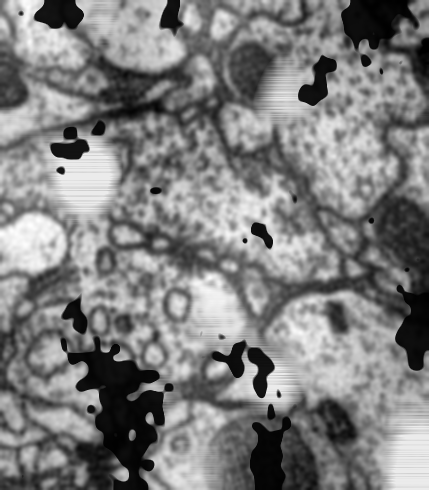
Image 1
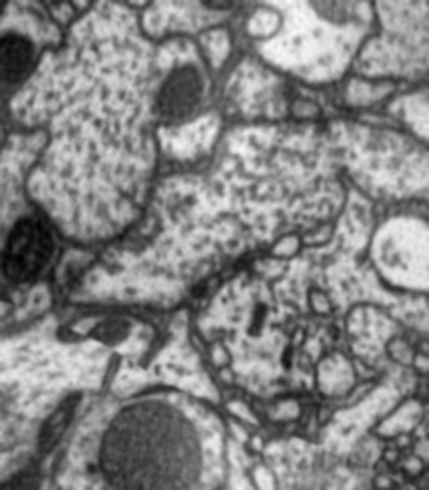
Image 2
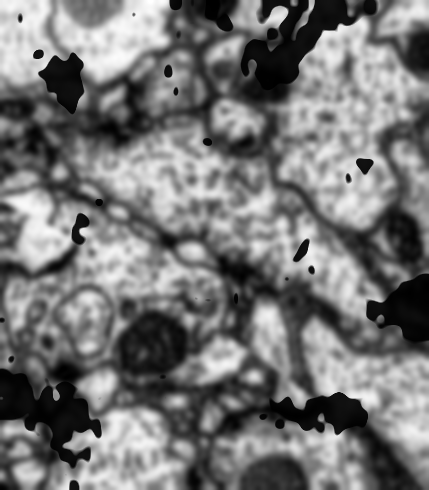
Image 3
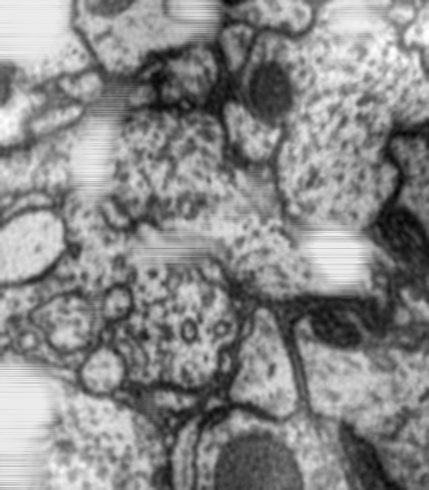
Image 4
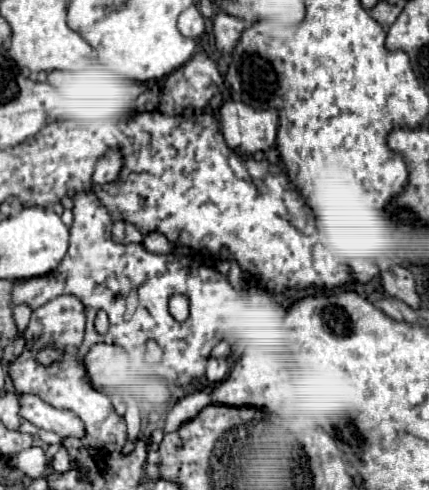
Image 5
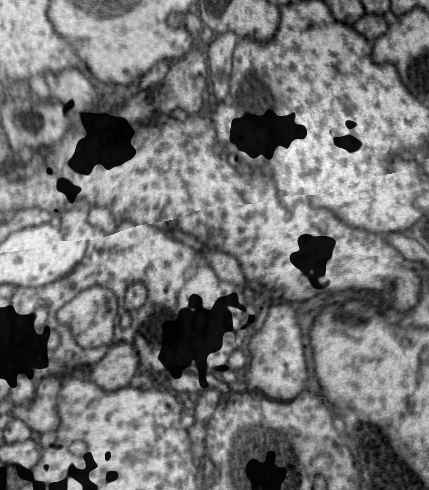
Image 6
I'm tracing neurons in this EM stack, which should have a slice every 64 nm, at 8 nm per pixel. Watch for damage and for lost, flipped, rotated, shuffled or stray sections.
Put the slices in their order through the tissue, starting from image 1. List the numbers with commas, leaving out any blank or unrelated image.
1, 5, 2, 4, 6, 3

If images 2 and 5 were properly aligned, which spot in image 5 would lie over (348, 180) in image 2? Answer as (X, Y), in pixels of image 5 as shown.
(97, 175)

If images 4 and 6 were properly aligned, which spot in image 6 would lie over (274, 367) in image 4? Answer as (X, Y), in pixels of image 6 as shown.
(283, 359)

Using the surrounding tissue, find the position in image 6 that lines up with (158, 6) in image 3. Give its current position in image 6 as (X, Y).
(177, 7)

